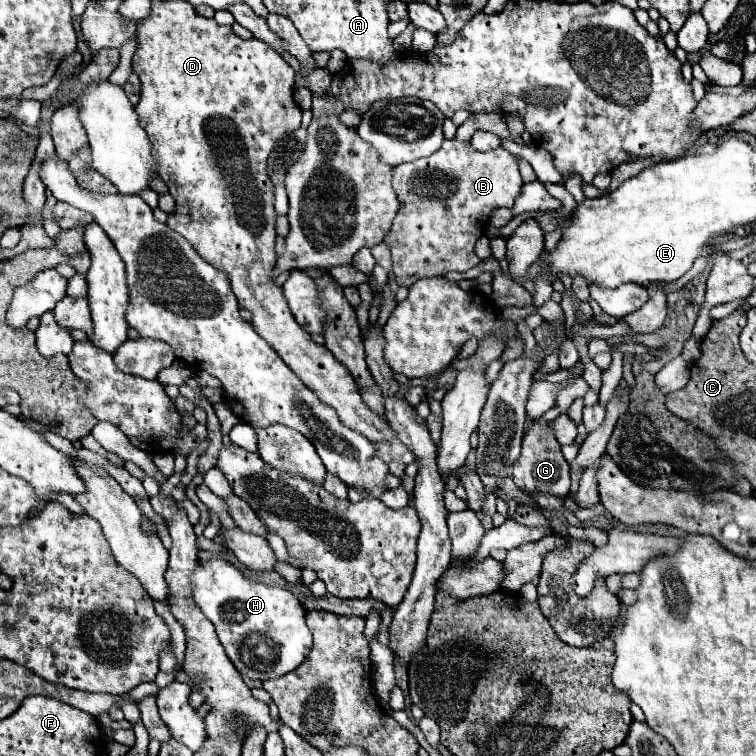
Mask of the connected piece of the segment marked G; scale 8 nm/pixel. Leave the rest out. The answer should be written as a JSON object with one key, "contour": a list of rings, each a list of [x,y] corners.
{"contour":[[[532,421],[528,433],[522,439],[522,453],[520,459],[512,465],[512,479],[514,483],[528,493],[548,493],[556,497],[566,497],[570,493],[570,465],[560,453],[560,443],[554,439],[552,427],[548,421]]]}

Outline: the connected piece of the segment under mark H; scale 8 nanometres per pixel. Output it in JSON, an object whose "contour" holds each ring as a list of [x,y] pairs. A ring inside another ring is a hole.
{"contour":[[[224,559],[198,561],[192,575],[196,605],[214,623],[220,643],[234,667],[248,679],[266,681],[294,671],[312,649],[302,603],[282,587],[272,587],[246,577]]]}

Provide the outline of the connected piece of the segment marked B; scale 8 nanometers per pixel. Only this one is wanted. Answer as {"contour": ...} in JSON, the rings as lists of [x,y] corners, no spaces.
{"contour":[[[446,139],[442,147],[430,157],[422,157],[404,165],[394,167],[394,191],[400,197],[400,211],[392,223],[392,229],[384,241],[392,249],[392,269],[398,285],[412,287],[418,279],[446,275],[450,271],[468,271],[476,267],[482,259],[474,253],[474,245],[480,239],[488,217],[494,209],[512,208],[516,195],[520,193],[524,181],[518,171],[516,157],[504,147],[492,149],[488,153],[478,153],[470,141]]]}

